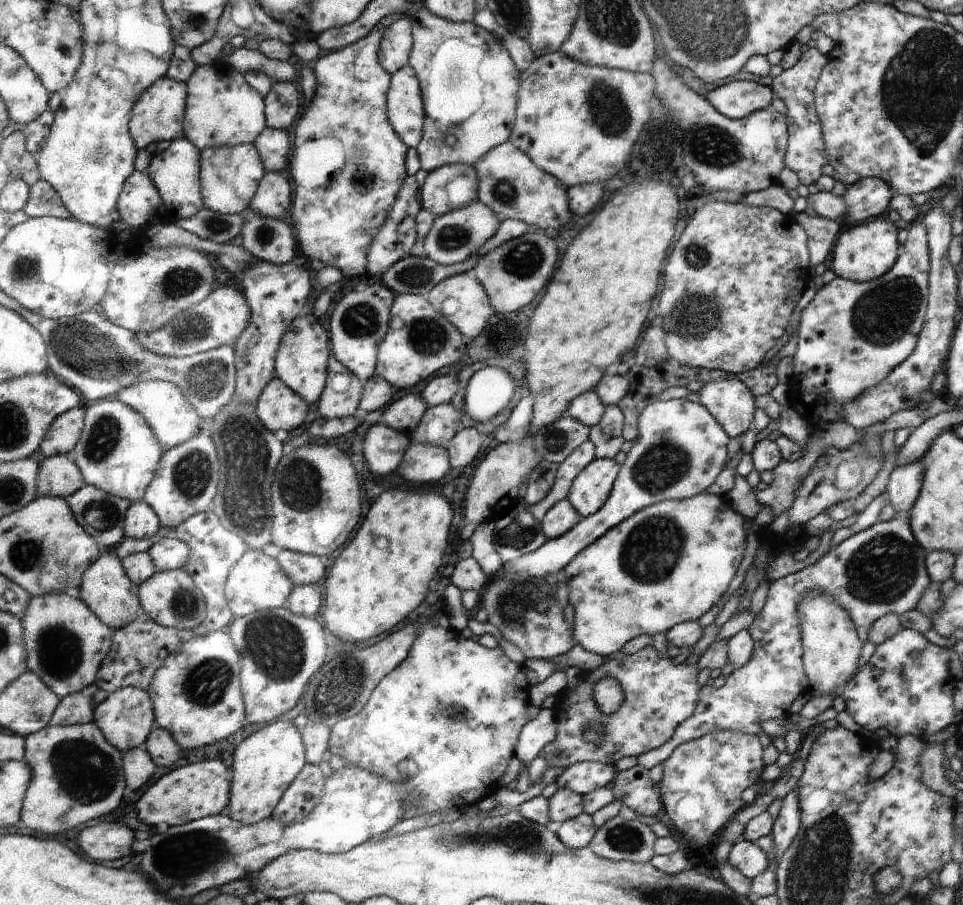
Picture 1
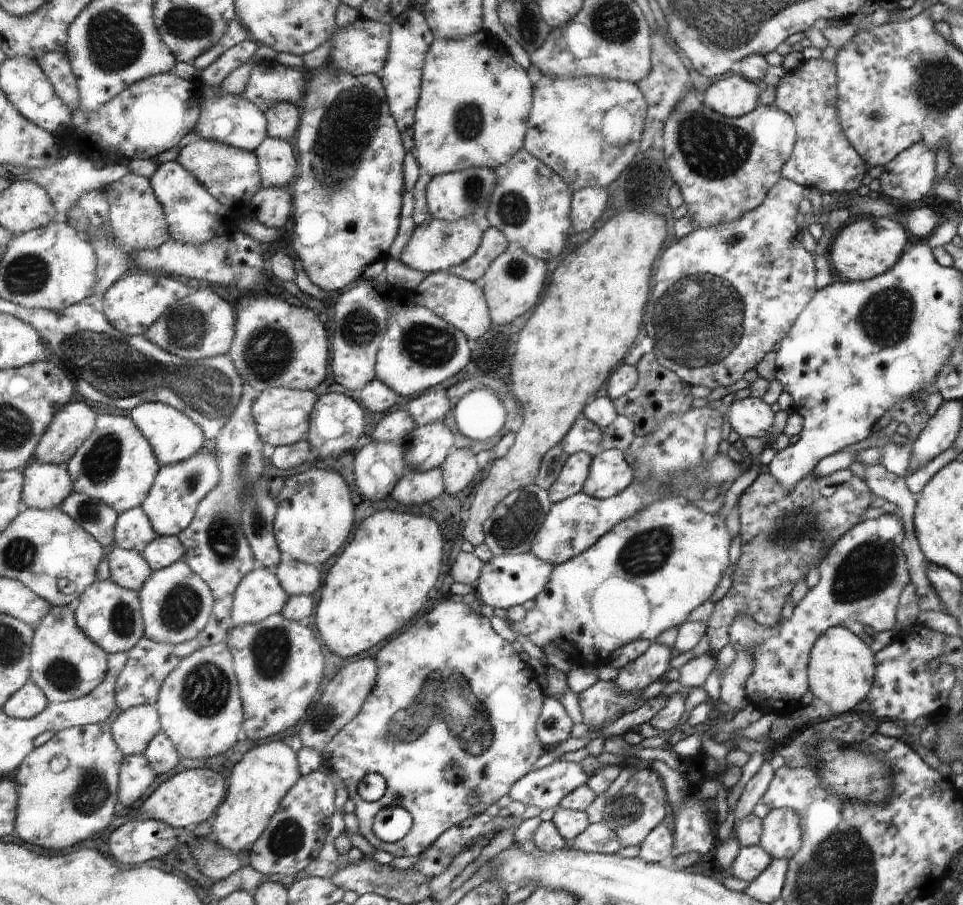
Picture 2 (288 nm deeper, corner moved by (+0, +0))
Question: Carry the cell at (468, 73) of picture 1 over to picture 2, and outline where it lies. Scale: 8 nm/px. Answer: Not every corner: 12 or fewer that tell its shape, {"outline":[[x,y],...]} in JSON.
{"outline":[[491,30],[431,42],[415,154],[441,176],[525,148],[535,86]]}

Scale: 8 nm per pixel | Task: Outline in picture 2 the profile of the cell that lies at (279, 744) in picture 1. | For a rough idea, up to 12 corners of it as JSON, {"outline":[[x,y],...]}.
{"outline":[[275,740],[231,770],[209,824],[251,852],[301,778],[299,752]]}

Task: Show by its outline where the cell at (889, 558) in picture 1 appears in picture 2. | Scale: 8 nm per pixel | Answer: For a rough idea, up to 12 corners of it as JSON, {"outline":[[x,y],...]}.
{"outline":[[899,514],[847,530],[817,584],[771,628],[747,704],[781,720],[807,692],[811,642],[843,626],[869,646],[911,584]]}

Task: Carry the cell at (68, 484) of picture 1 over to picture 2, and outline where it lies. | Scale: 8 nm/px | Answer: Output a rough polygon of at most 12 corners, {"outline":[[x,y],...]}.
{"outline":[[31,462],[25,506],[57,510],[75,494],[69,464]]}

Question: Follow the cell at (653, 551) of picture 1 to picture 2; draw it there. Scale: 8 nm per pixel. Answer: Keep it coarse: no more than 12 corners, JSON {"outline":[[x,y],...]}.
{"outline":[[671,496],[555,566],[515,632],[595,668],[713,594],[731,536]]}

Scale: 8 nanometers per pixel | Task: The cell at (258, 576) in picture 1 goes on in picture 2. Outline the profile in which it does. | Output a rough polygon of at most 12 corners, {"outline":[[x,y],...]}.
{"outline":[[269,568],[235,594],[235,626],[279,616],[291,594]]}

